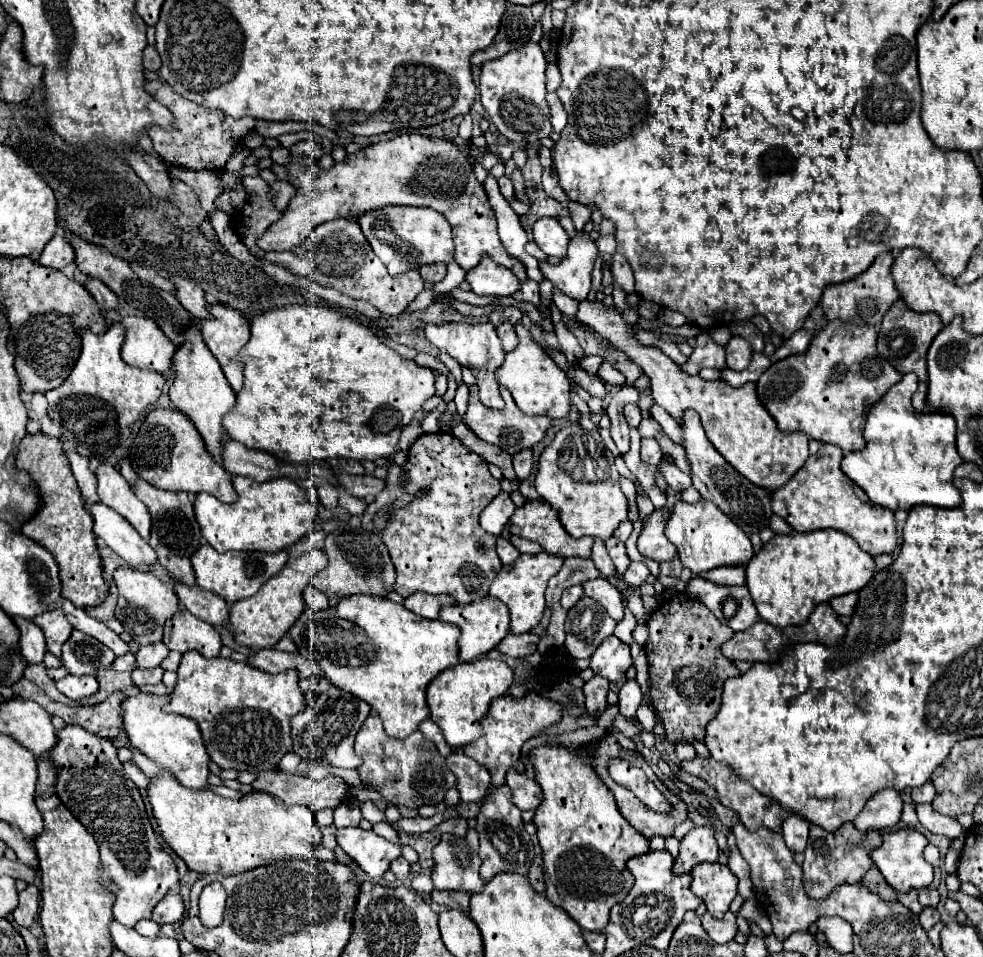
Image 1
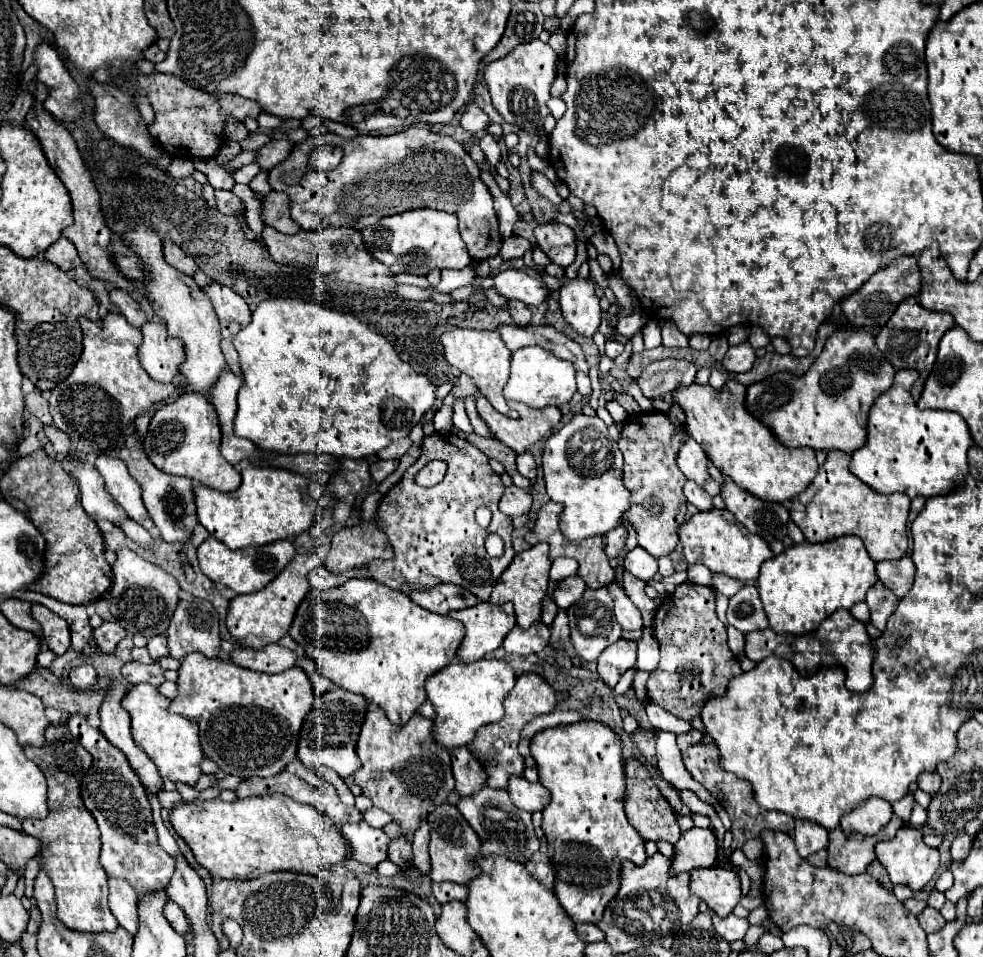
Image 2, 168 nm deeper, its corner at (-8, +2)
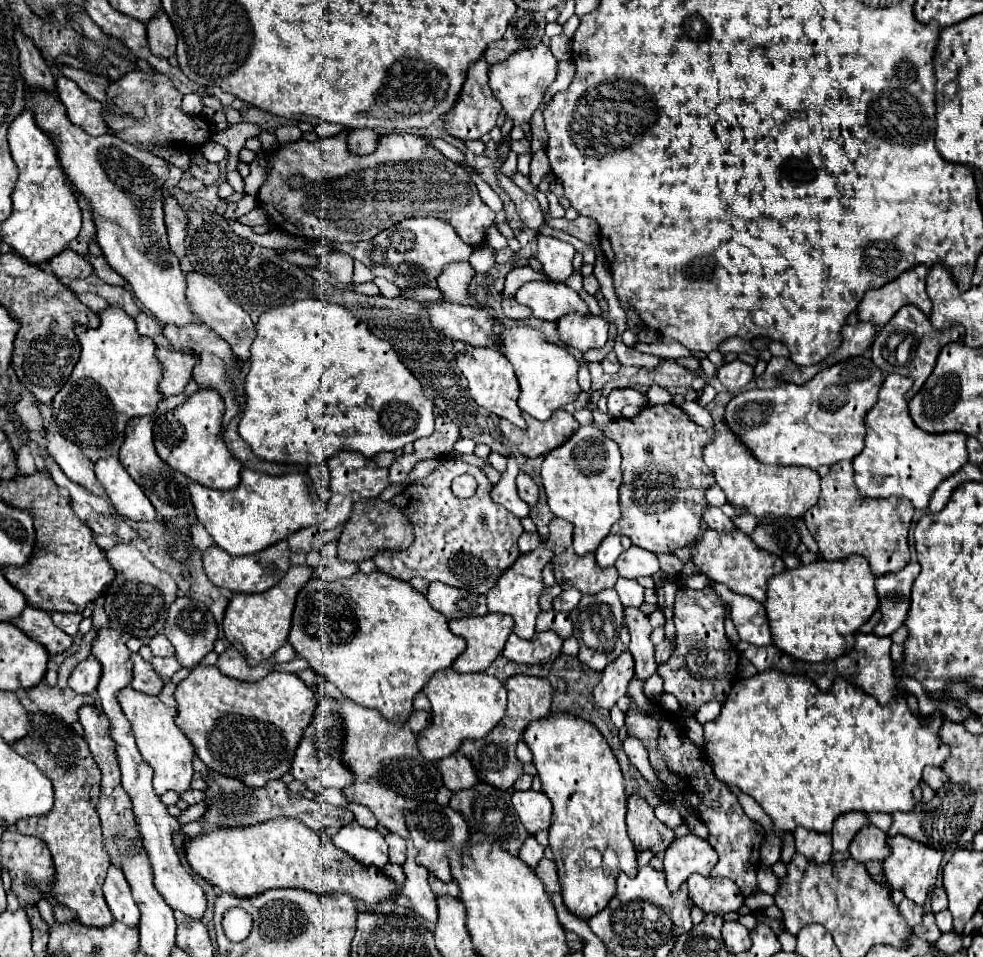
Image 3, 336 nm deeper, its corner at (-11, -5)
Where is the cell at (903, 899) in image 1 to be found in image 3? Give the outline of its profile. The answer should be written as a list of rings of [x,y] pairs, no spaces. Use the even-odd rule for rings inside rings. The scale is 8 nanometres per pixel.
[[[903,899],[899,903],[899,911],[905,917],[905,921],[909,923],[909,927],[915,927],[915,925],[919,925],[919,921],[923,921],[923,907],[921,905],[915,905],[913,901]]]

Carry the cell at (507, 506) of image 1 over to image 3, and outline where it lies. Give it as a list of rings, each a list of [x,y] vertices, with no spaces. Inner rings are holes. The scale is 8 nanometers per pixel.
[[[511,457],[507,459],[509,465],[507,465],[507,471],[501,475],[501,481],[493,487],[491,491],[491,497],[495,503],[503,505],[507,511],[511,511],[515,517],[523,519],[529,515],[531,507],[517,495],[517,489],[515,489],[515,477],[519,473],[519,465],[517,461]]]

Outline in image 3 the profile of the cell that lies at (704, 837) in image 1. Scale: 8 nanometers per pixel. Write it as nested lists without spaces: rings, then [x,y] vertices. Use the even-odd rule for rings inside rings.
[[[685,835],[675,839],[665,851],[665,875],[669,891],[677,891],[681,883],[689,879],[689,875],[709,875],[717,863],[717,853],[711,849],[707,839],[697,835]]]

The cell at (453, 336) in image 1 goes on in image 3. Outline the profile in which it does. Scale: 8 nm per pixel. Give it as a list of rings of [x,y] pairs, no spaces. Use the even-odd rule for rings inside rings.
[[[465,347],[465,351],[457,353],[457,367],[469,381],[469,391],[471,397],[477,405],[487,409],[489,413],[495,413],[507,421],[511,421],[517,427],[525,427],[525,421],[521,417],[521,411],[517,407],[517,397],[519,397],[519,385],[517,377],[513,373],[511,363],[499,349],[489,349],[489,347]]]

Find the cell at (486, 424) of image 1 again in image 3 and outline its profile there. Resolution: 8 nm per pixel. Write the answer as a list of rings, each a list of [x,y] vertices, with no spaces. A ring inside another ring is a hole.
[[[557,409],[547,421],[537,421],[529,417],[527,429],[519,429],[509,421],[501,421],[499,427],[501,433],[509,441],[513,441],[523,455],[539,457],[563,445],[563,441],[567,441],[567,437],[573,433],[573,429],[579,427],[579,423],[569,411]]]

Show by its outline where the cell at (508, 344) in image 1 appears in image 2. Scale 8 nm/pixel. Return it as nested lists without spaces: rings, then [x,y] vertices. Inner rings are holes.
[[[508,302],[508,312],[510,312],[512,320],[518,322],[518,326],[528,326],[530,320],[532,320],[530,308],[522,302]]]

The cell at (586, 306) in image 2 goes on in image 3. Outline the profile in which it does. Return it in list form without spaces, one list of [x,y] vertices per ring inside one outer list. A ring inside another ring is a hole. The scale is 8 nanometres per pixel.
[[[567,313],[559,319],[557,333],[565,345],[571,345],[585,353],[591,347],[603,347],[607,343],[607,321],[595,315]]]

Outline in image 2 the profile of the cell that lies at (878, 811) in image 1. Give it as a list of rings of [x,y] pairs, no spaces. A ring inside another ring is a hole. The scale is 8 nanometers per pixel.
[[[868,798],[868,802],[862,802],[860,806],[856,806],[852,814],[844,814],[844,818],[840,820],[840,828],[846,834],[858,832],[858,834],[872,836],[876,834],[876,830],[888,824],[890,818],[892,818],[890,802],[880,798]]]

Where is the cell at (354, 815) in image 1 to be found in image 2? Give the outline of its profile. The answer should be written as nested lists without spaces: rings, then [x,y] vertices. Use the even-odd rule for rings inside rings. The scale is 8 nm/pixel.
[[[378,808],[366,810],[366,812],[364,812],[364,820],[366,820],[370,826],[374,826],[374,828],[382,828],[384,824],[392,822],[392,818],[390,818],[386,812],[378,810]]]

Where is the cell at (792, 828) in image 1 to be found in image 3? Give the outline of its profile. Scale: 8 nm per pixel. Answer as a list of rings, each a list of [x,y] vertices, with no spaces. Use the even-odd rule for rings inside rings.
[[[795,829],[795,847],[797,853],[815,863],[825,863],[833,851],[829,833],[815,833],[809,829]]]

